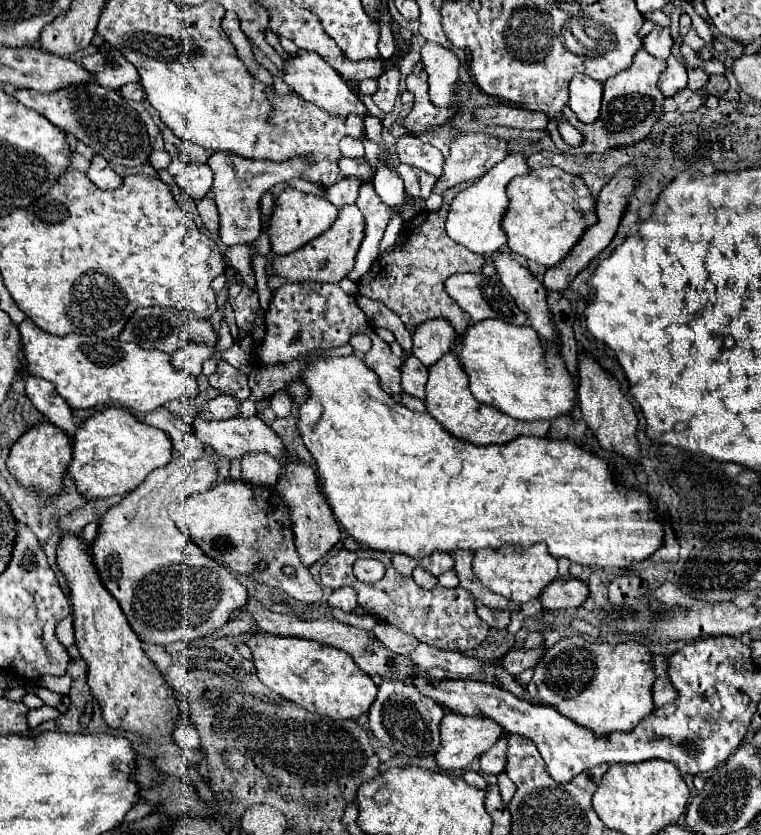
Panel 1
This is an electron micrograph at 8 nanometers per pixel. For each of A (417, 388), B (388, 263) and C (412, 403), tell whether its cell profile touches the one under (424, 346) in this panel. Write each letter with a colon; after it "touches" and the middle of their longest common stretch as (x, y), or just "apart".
A: touches (418, 359)
B: touches (439, 317)
C: apart

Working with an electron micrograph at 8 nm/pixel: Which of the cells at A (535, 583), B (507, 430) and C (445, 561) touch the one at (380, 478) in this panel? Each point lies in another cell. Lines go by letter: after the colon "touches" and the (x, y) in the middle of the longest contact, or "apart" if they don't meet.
A: touches (520, 548)
B: touches (475, 443)
C: touches (434, 552)

